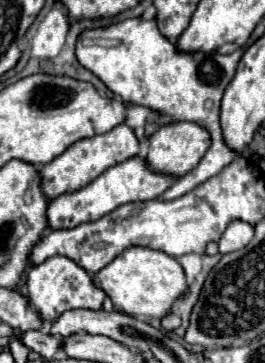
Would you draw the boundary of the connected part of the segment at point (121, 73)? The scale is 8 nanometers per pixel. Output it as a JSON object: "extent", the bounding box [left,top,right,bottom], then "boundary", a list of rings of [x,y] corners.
{"extent":[76,18,245,200],"boundary":[[[138,18],[124,20],[108,28],[86,30],[78,38],[76,44],[78,62],[90,72],[94,72],[114,94],[122,98],[122,102],[146,106],[162,116],[170,116],[174,122],[182,120],[196,122],[210,132],[212,144],[206,150],[202,162],[186,176],[176,178],[174,184],[162,194],[164,200],[174,200],[188,194],[198,184],[216,176],[224,166],[236,160],[236,154],[228,150],[228,146],[222,140],[222,132],[218,126],[218,112],[220,112],[222,94],[230,84],[244,51],[245,48],[240,48],[232,54],[212,54],[212,56],[204,52],[184,54],[178,52],[176,46],[158,32],[154,20],[144,22]]]}

